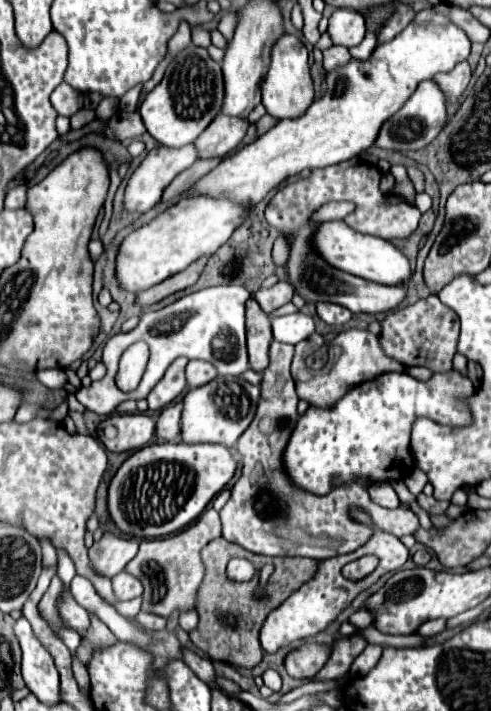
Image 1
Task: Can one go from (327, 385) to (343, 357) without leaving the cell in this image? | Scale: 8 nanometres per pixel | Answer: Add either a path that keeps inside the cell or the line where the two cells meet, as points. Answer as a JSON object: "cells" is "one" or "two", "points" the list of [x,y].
{"cells":"one","points":[[338,372]]}

